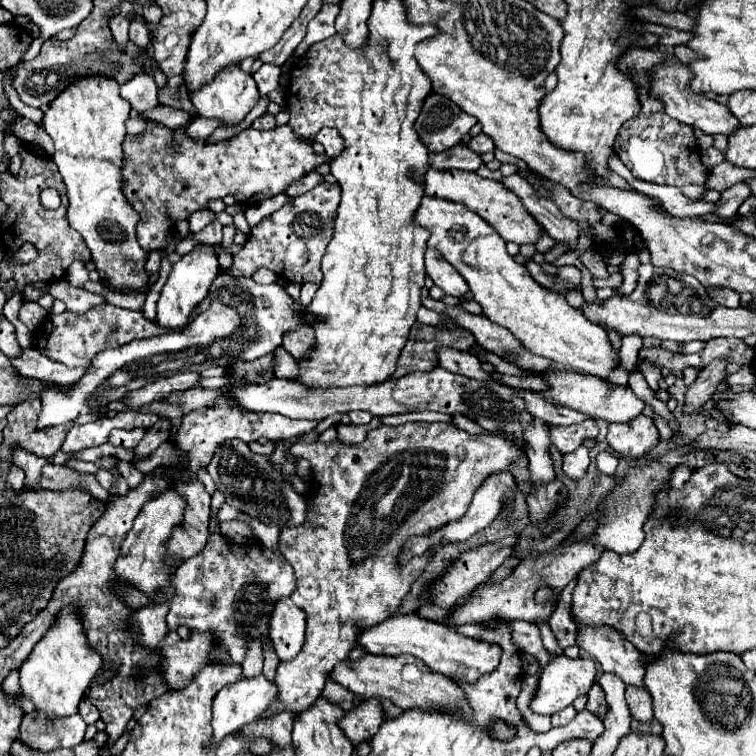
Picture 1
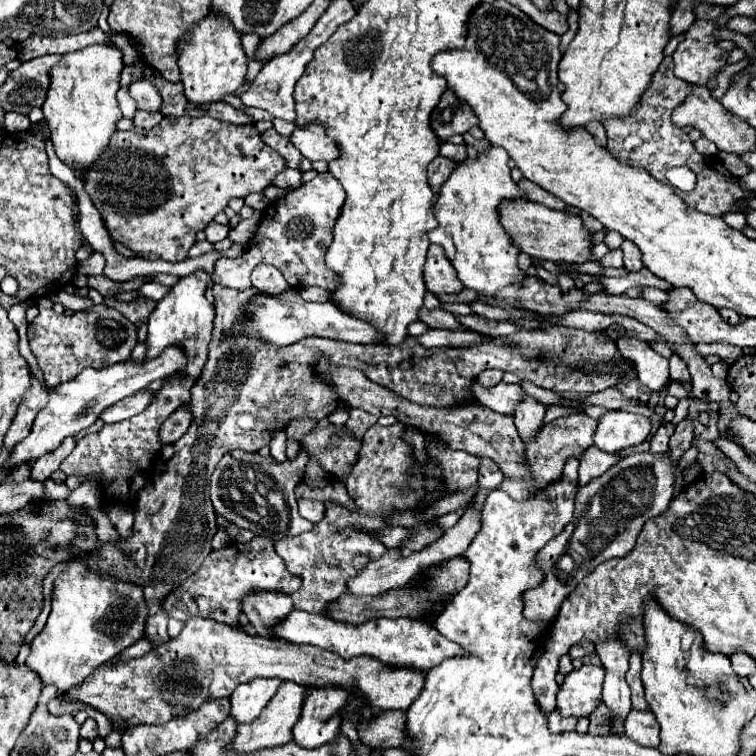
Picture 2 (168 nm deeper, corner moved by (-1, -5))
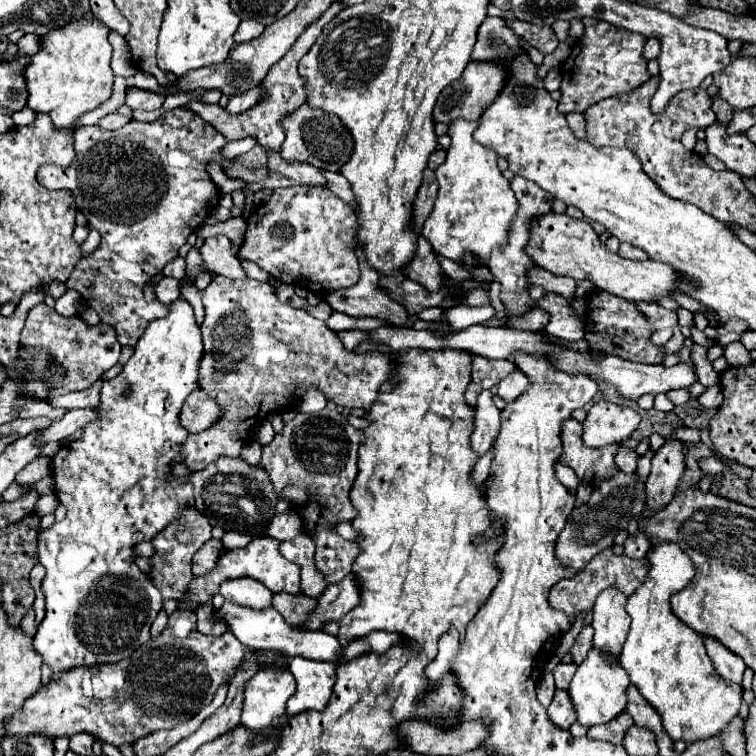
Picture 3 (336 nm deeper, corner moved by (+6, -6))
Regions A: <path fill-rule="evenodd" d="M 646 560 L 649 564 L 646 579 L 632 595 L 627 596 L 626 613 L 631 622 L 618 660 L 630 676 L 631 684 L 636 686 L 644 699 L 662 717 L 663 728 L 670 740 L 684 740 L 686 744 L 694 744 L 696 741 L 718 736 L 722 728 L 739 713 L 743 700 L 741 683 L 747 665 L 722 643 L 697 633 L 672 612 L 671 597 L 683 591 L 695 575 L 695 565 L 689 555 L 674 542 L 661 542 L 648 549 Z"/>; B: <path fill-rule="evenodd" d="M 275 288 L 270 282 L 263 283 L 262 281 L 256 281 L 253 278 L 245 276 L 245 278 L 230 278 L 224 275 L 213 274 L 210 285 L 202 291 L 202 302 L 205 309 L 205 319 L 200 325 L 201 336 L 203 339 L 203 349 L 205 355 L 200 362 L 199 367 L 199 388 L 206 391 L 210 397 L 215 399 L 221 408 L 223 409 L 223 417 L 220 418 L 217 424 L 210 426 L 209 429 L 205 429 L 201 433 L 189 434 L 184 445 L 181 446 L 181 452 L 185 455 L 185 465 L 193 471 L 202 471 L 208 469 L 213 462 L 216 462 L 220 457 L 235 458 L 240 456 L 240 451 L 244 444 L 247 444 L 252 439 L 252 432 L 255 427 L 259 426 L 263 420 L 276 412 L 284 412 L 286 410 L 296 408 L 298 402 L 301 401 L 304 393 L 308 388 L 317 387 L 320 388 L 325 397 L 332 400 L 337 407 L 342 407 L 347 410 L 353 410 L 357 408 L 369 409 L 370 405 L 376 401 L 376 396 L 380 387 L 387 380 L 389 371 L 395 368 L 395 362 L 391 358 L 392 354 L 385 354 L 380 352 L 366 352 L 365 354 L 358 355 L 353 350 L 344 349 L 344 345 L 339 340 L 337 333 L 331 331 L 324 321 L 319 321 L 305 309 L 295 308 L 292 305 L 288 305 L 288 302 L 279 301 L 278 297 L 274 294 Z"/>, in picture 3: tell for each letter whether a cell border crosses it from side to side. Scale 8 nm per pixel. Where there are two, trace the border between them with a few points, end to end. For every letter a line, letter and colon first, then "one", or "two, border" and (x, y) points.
A: two, border (703, 636), (703, 645), (707, 656), (711, 660), (713, 669), (720, 676), (740, 686)
B: one

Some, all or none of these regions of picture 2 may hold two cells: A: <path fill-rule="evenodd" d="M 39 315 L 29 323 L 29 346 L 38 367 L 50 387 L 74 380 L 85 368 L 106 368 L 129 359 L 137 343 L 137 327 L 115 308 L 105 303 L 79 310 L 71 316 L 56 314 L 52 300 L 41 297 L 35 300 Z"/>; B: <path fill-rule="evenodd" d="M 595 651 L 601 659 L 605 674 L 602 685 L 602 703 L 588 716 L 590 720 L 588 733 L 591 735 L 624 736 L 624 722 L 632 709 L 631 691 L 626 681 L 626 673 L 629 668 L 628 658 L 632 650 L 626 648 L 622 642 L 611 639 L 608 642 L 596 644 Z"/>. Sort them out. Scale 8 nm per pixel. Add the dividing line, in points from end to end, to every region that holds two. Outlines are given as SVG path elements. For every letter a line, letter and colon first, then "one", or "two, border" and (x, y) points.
A: one
B: two, border (601, 703), (609, 711), (610, 734)

